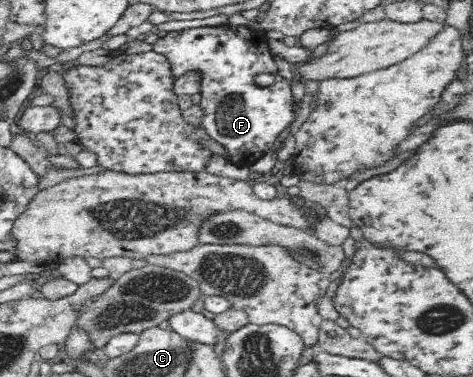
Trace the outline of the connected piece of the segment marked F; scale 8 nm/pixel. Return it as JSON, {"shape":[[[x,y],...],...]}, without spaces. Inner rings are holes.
{"shape":[[[227,23],[217,27],[204,26],[170,31],[152,45],[152,50],[169,61],[176,78],[185,75],[187,71],[203,73],[200,104],[205,111],[205,116],[201,125],[209,138],[215,139],[227,149],[226,157],[233,164],[249,167],[257,159],[261,159],[261,156],[273,147],[277,137],[281,137],[281,133],[292,125],[297,119],[297,113],[301,111],[301,103],[297,103],[293,97],[292,84],[285,77],[281,77],[277,71],[274,55],[269,50],[263,30],[257,31],[251,27],[233,26]],[[258,74],[272,74],[275,76],[275,82],[269,87],[261,87],[255,83],[255,77]]]}

